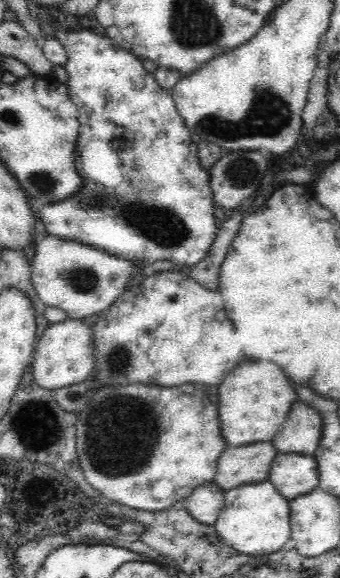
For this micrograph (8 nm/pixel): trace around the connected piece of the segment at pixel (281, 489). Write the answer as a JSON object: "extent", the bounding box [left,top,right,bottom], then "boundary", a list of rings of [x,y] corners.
{"extent":[268,453,318,499],"boundary":[[[276,453],[268,480],[285,499],[305,495],[318,486],[317,462],[314,456]]]}

